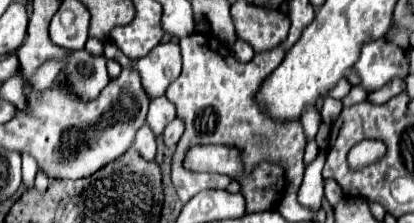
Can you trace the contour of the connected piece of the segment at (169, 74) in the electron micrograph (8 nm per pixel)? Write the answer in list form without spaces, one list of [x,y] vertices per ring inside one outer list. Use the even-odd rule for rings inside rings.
[[[178,40],[160,42],[142,60],[128,60],[128,57],[113,42],[105,41],[104,56],[116,60],[122,68],[136,68],[142,74],[142,86],[146,88],[150,98],[162,96],[182,68]]]

